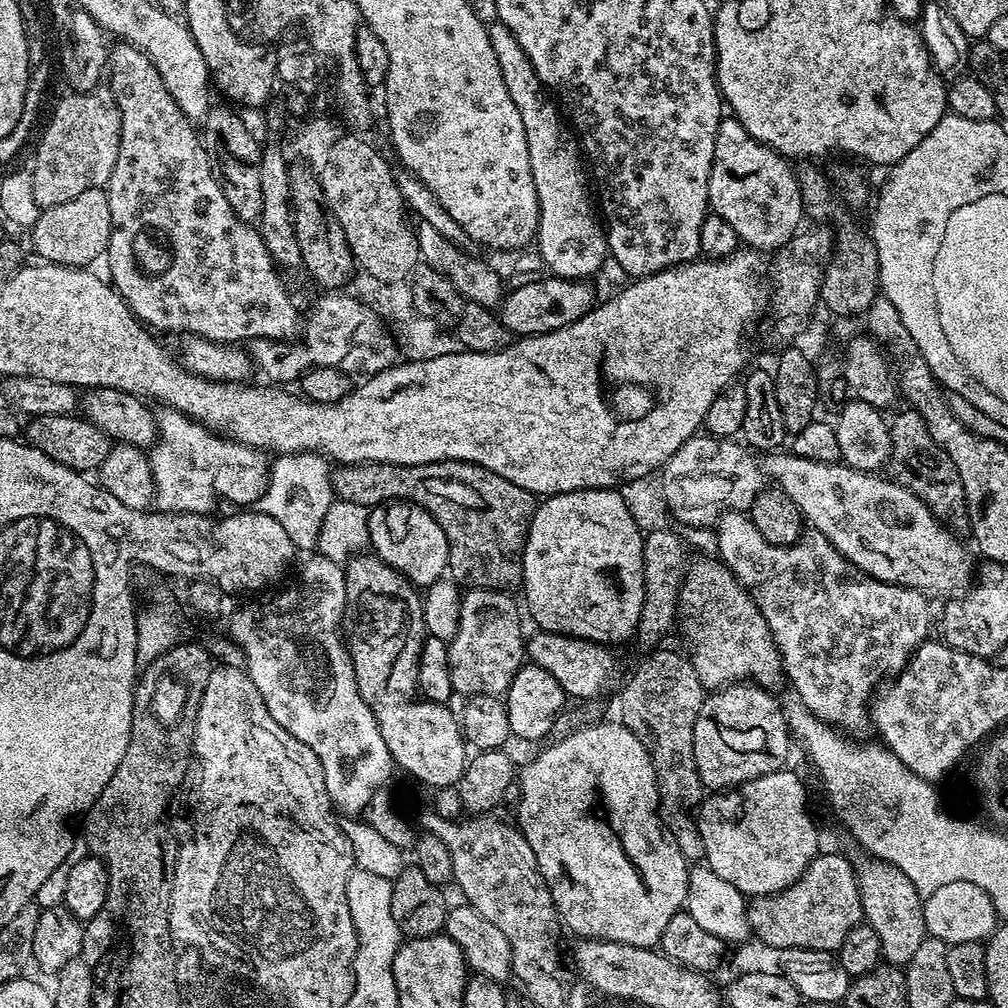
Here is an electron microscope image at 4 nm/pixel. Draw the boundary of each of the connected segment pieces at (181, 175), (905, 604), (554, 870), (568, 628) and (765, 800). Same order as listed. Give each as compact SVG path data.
M116 42L111 45L108 54L106 79L116 99L118 110L121 112L121 142L118 146L117 161L114 163L113 173L106 185L108 201L110 202L110 218L112 219L112 233L108 243L106 261L110 283L120 296L127 302L128 309L133 312L141 324L149 329L160 332L180 332L189 336L201 336L207 340L214 340L221 344L235 345L237 342L247 342L266 338L267 340L287 340L301 331L302 316L296 313L296 304L279 276L278 265L264 245L263 238L253 225L242 222L230 210L230 202L226 202L226 194L214 171L214 165L208 158L208 151L204 149L204 142L197 125L186 118L186 114L166 90L166 82L162 82L162 74L150 62L150 58L133 44Z
M743 511L724 512L720 520L715 523L714 529L718 538L719 559L723 560L724 565L735 574L738 582L750 593L754 598L754 602L762 610L762 618L766 618L766 626L770 626L770 634L780 651L783 675L786 677L786 680L792 683L793 688L796 690L794 692L795 697L820 719L827 721L845 733L856 734L852 732L864 732L867 728L870 728L870 697L877 691L881 681L899 674L907 666L909 660L912 659L917 648L929 639L929 597L925 593L918 591L917 588L907 588L901 584L887 584L881 580L875 580L873 576L863 575L821 532L815 530L805 531L798 542L794 542L789 548L783 548L782 546L774 546L770 542L766 542L766 538L762 538L762 534L758 534L752 519L745 515Z
M615 719L612 720L604 720L601 724L588 724L585 728L580 728L577 732L562 737L557 744L542 749L525 768L523 765L518 776L520 786L518 827L520 833L526 838L526 842L530 842L530 850L534 850L534 858L538 858L542 878L550 890L563 927L565 924L570 931L577 932L575 935L580 938L626 942L630 946L651 948L659 945L662 930L666 930L670 918L674 918L674 914L685 907L690 864L684 859L682 850L678 850L678 842L674 842L670 830L664 825L663 818L660 817L660 795L656 785L654 766L650 762L650 754L646 750L646 746L642 746L642 742L638 742L638 738L625 724L621 724Z
M587 488L577 492L563 492L557 496L541 499L536 505L536 513L528 527L528 541L524 547L524 583L522 593L528 603L528 612L537 625L537 629L545 632L557 632L563 636L577 636L579 640L593 640L596 644L617 646L623 640L636 636L636 627L642 614L642 598L644 597L644 538L640 532L640 524L632 517L626 501L620 497L621 493L615 488Z
M788 771L762 774L736 788L717 791L709 795L698 809L696 825L702 834L707 866L748 898L769 896L786 890L805 872L810 862L821 851L816 824L808 813L808 792L804 789L803 782Z

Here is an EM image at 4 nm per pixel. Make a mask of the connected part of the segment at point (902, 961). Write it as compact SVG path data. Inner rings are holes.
M860 854L860 857L855 857L854 867L864 920L878 934L878 942L882 942L880 955L883 963L906 966L928 936L928 927L924 921L924 900L918 890L914 890L914 882L910 882L902 870L887 860Z

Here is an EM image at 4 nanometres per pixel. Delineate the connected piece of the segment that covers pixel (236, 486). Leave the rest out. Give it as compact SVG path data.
M173 408L156 412L156 442L148 452L156 487L155 507L161 512L211 513L219 500L232 506L252 506L268 485L270 460L259 448L239 444L205 428Z

